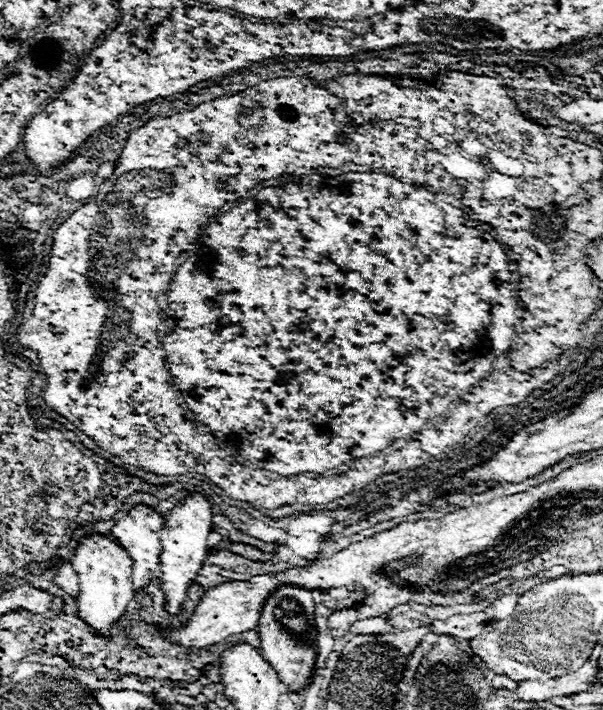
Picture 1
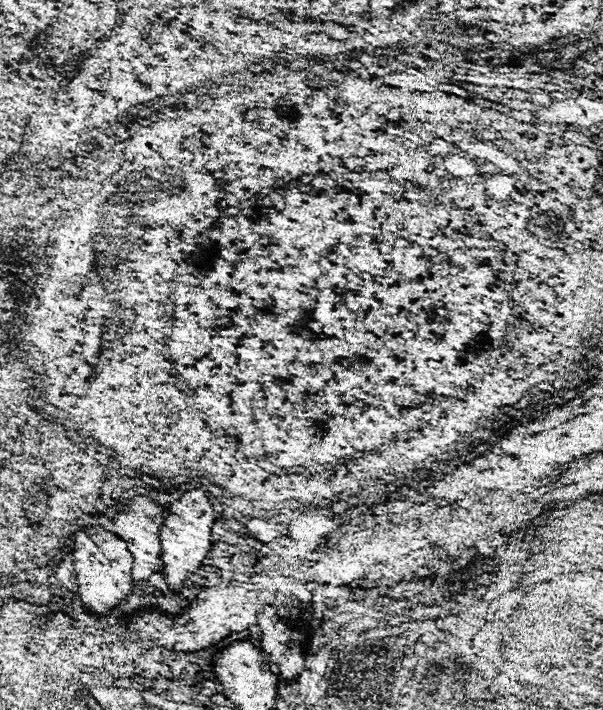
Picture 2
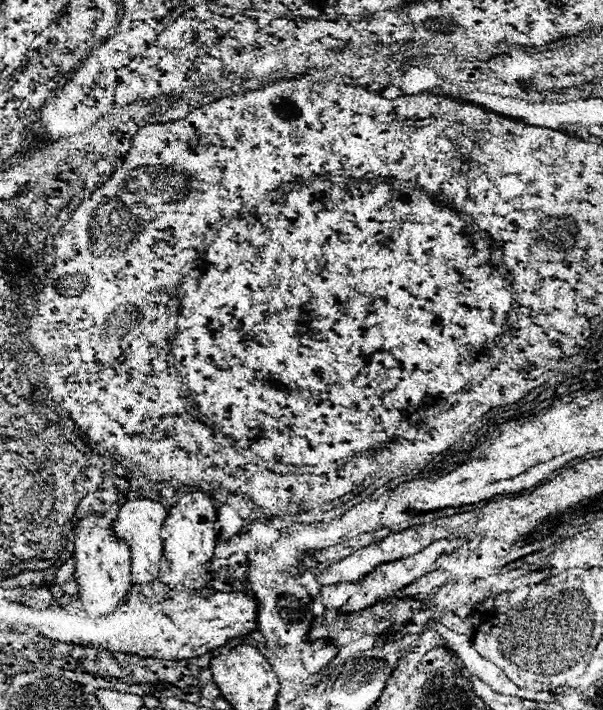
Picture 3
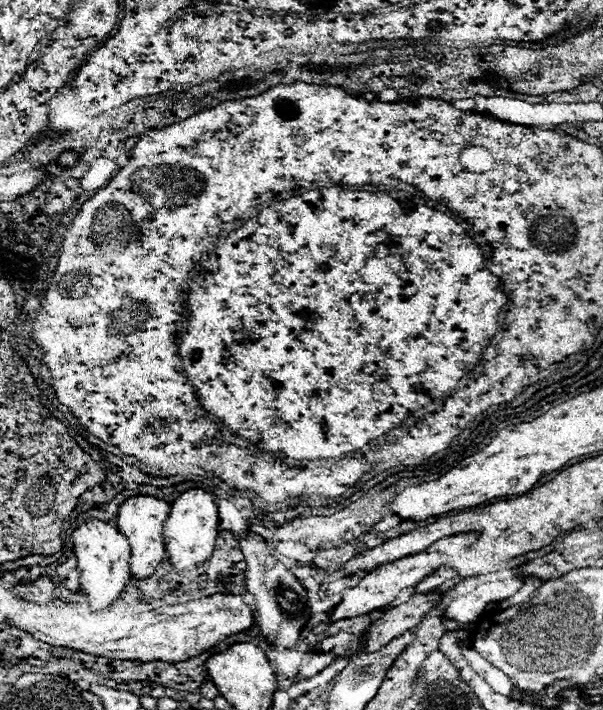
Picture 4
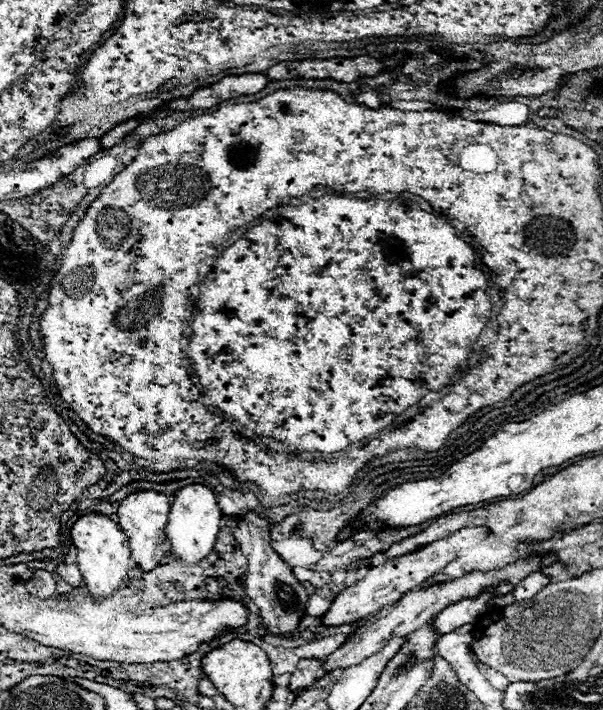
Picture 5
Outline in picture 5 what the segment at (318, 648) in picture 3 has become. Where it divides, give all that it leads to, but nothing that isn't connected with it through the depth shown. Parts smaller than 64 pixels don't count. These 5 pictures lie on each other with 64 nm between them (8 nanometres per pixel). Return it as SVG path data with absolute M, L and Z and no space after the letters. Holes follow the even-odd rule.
M306 660L298 662L296 672L290 678L290 690L306 690L318 676L322 674L322 660Z

